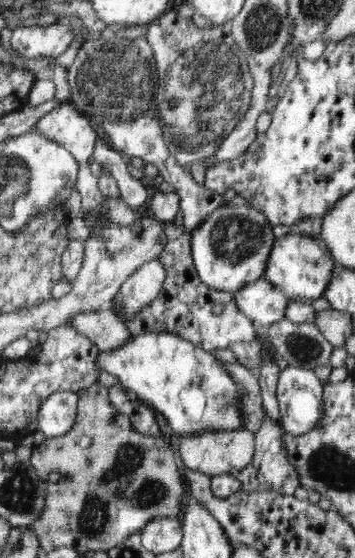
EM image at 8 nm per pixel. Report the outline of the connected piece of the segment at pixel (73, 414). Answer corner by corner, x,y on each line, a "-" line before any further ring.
69,391
55,392
39,409
39,427
47,438
63,437
69,433
77,419
79,394

